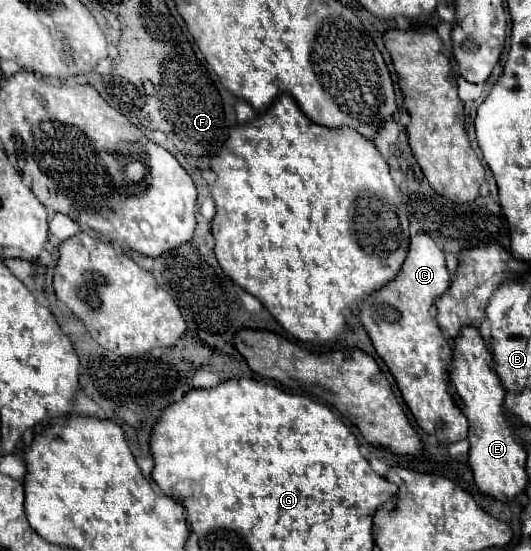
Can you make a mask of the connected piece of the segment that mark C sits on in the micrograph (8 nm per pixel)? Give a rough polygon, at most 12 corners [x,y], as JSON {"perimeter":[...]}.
{"perimeter":[[411,238],[399,278],[359,318],[417,424],[467,438],[435,320],[443,250]]}

